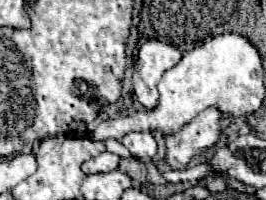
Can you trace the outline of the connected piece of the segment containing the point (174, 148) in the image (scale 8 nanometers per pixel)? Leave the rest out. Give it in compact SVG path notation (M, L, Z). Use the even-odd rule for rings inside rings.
M203 111L203 115L181 127L179 133L165 139L167 163L173 169L185 169L193 157L199 157L203 155L203 151L213 147L223 127L231 123L235 123L235 119L223 119L219 111Z

